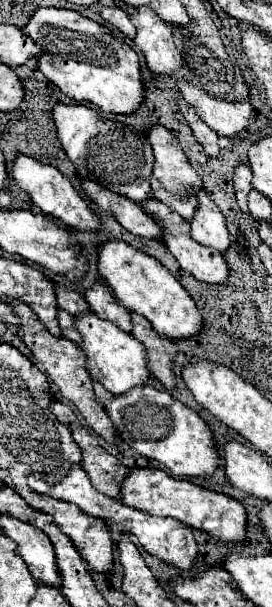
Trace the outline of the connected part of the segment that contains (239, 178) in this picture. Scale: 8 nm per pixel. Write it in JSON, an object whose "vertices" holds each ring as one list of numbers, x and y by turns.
{"vertices":[[237,162,233,172,233,186,235,186,235,194,237,194,237,202,241,210,247,212,247,194,253,190,253,186,251,186,249,166,245,162]]}

